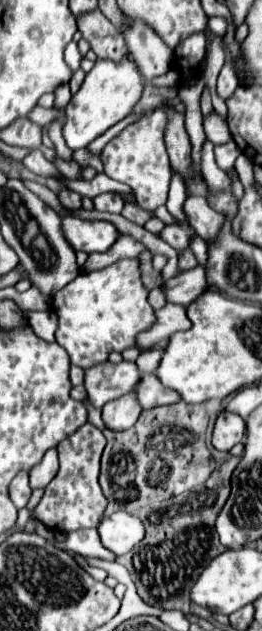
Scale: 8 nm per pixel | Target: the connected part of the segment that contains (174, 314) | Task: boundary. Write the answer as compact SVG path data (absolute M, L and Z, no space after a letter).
M167 303L163 309L157 311L157 323L137 337L137 347L149 347L159 343L161 339L169 339L177 331L189 329L187 307L177 303Z

